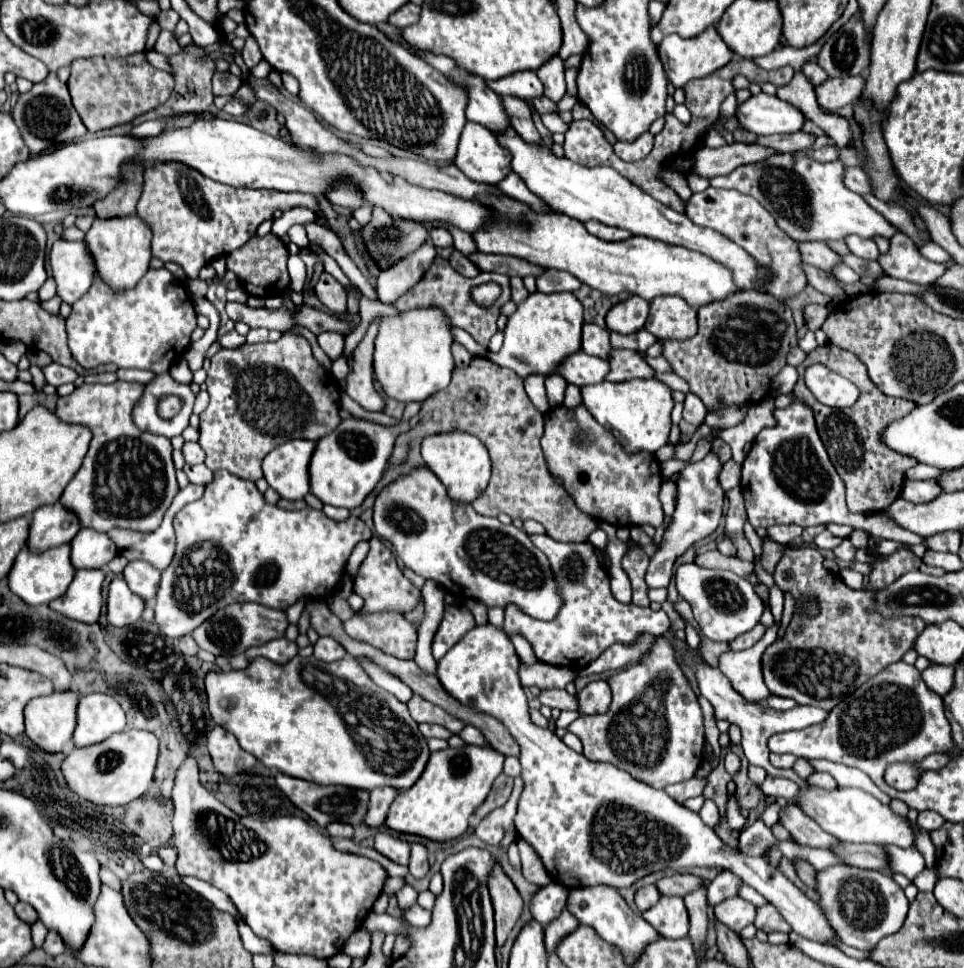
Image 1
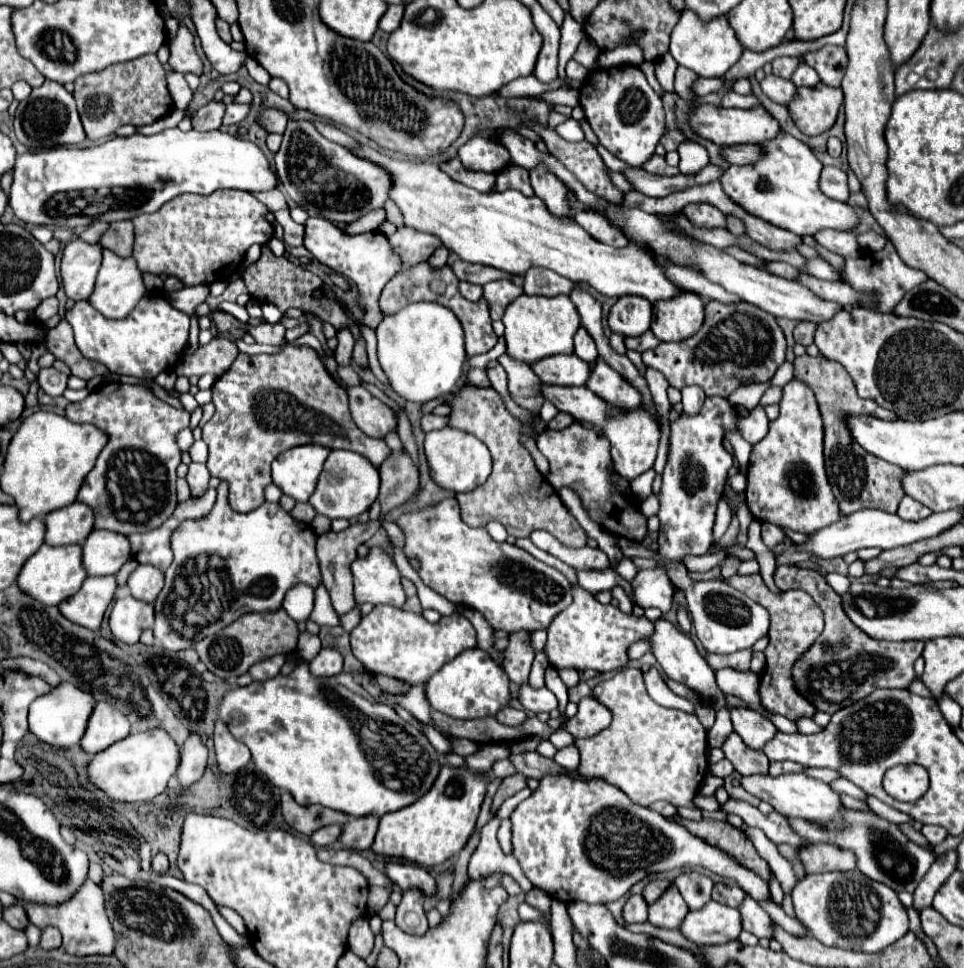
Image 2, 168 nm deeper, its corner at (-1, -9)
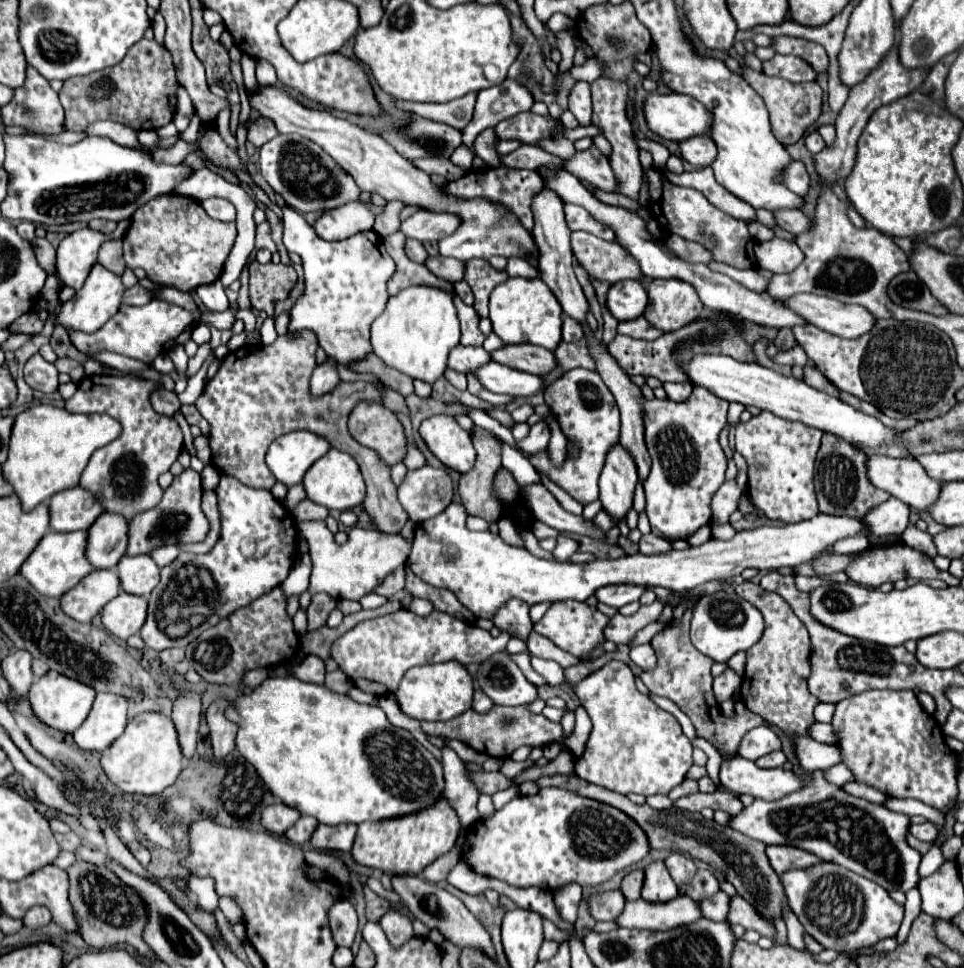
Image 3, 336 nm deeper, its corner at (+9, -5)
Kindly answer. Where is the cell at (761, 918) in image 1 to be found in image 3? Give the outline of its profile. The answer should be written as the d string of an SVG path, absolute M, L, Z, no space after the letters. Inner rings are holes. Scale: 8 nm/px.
M723 891L717 893L717 897L709 897L707 901L701 901L701 909L703 909L703 915L711 921L721 921L721 923L727 923L727 915L729 915L729 903L731 903L731 897Z

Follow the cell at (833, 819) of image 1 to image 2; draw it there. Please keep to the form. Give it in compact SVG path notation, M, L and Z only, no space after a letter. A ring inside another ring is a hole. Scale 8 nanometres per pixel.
M785 773L779 777L747 775L747 777L741 777L741 787L747 793L759 797L761 801L767 801L769 805L773 805L773 809L781 815L815 821L825 829L839 829L843 825L843 819L839 815L839 809L843 807L839 801L839 795L827 783L807 777L805 773Z

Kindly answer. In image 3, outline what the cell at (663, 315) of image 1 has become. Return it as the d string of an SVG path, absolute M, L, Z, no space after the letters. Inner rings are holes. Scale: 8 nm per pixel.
M655 279L647 293L649 305L643 317L661 331L677 331L705 311L695 289L679 279Z

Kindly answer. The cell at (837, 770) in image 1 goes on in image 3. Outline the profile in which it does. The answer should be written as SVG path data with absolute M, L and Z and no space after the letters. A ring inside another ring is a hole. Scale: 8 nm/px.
M887 799L883 805L895 813L903 813L909 817L911 815L923 815L927 821L935 823L939 829L945 823L945 817L941 813L935 813L935 809L931 809L929 805L923 805L921 801L915 801L915 799Z

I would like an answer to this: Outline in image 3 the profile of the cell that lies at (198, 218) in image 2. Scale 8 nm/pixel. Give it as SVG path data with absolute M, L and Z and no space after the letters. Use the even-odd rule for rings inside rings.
M165 193L153 197L133 213L131 225L123 237L123 255L129 269L141 267L155 283L189 291L219 279L235 237L235 223L213 221L195 199Z

